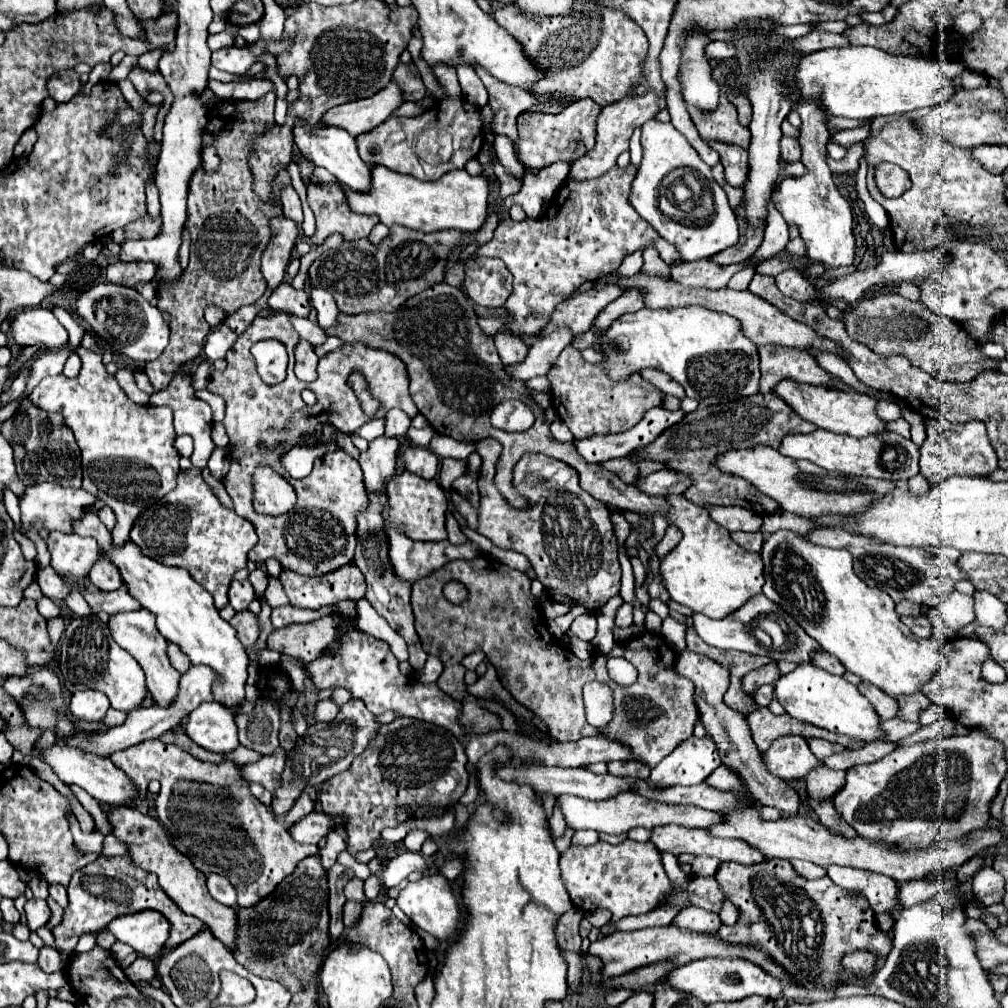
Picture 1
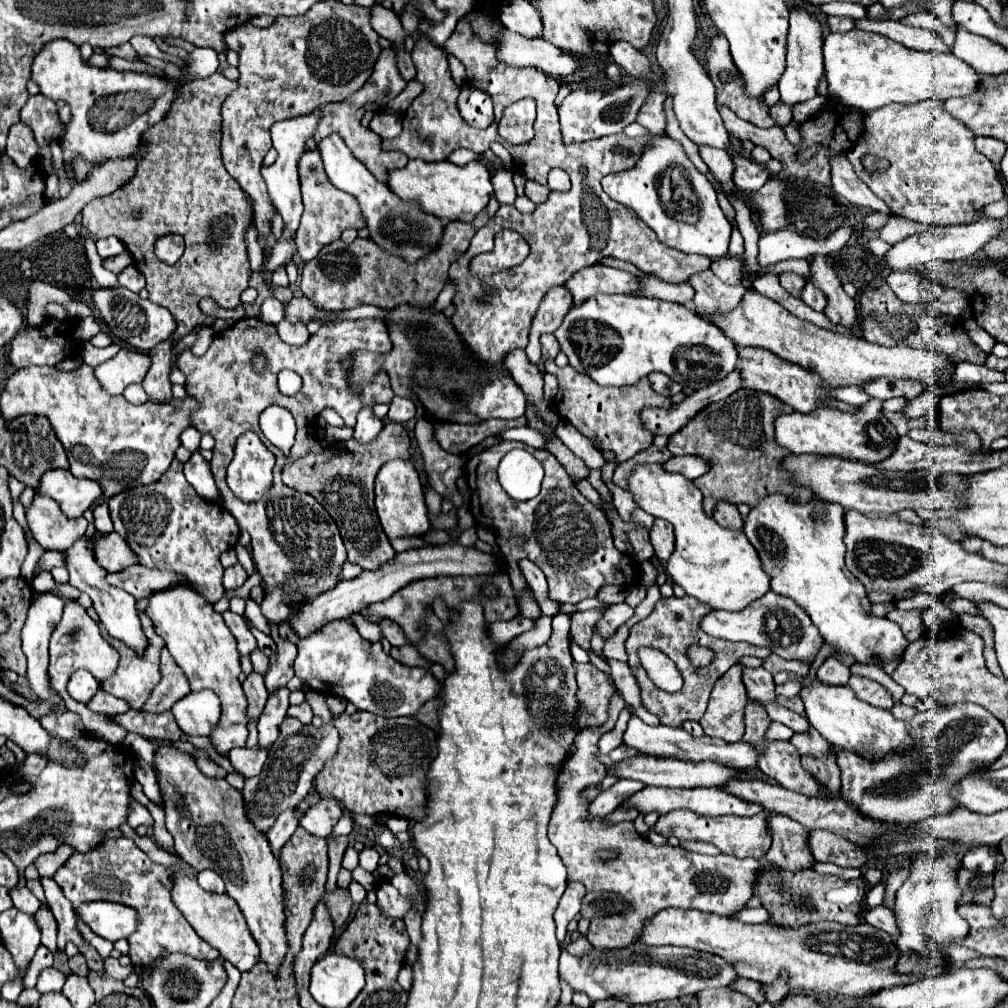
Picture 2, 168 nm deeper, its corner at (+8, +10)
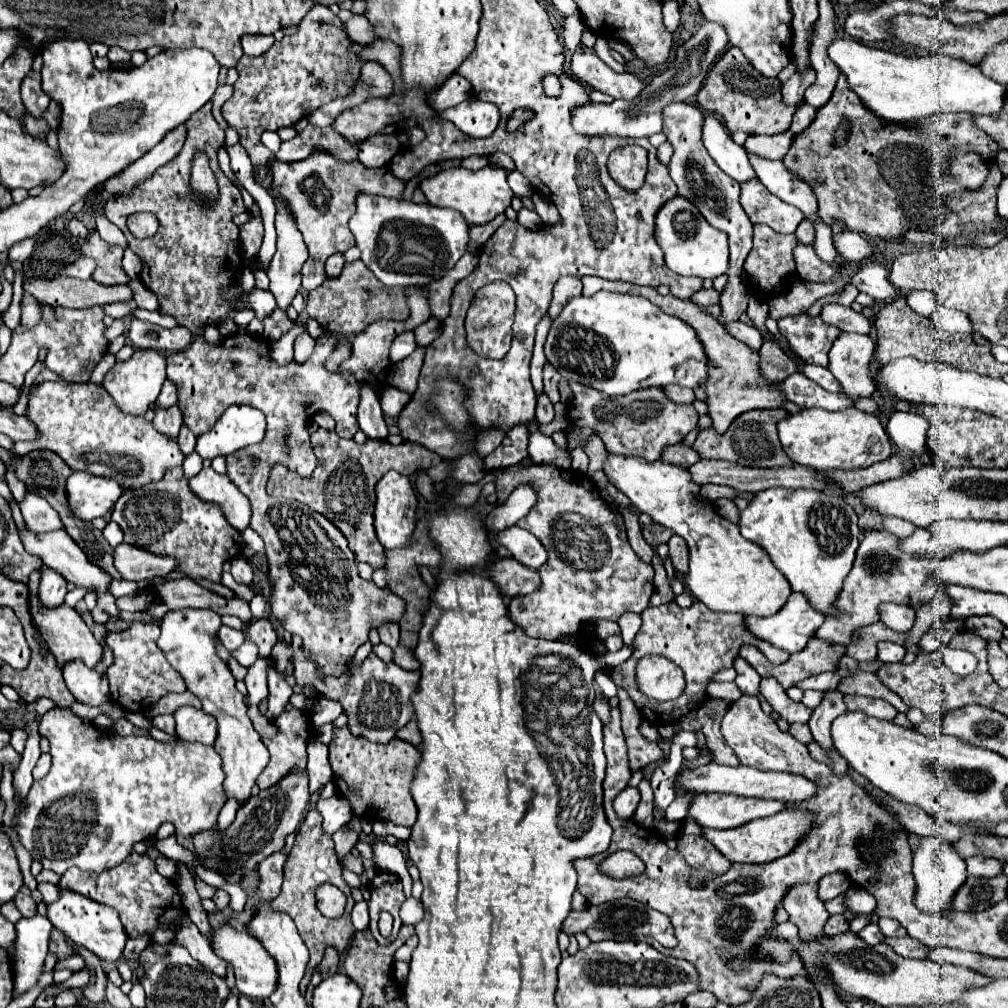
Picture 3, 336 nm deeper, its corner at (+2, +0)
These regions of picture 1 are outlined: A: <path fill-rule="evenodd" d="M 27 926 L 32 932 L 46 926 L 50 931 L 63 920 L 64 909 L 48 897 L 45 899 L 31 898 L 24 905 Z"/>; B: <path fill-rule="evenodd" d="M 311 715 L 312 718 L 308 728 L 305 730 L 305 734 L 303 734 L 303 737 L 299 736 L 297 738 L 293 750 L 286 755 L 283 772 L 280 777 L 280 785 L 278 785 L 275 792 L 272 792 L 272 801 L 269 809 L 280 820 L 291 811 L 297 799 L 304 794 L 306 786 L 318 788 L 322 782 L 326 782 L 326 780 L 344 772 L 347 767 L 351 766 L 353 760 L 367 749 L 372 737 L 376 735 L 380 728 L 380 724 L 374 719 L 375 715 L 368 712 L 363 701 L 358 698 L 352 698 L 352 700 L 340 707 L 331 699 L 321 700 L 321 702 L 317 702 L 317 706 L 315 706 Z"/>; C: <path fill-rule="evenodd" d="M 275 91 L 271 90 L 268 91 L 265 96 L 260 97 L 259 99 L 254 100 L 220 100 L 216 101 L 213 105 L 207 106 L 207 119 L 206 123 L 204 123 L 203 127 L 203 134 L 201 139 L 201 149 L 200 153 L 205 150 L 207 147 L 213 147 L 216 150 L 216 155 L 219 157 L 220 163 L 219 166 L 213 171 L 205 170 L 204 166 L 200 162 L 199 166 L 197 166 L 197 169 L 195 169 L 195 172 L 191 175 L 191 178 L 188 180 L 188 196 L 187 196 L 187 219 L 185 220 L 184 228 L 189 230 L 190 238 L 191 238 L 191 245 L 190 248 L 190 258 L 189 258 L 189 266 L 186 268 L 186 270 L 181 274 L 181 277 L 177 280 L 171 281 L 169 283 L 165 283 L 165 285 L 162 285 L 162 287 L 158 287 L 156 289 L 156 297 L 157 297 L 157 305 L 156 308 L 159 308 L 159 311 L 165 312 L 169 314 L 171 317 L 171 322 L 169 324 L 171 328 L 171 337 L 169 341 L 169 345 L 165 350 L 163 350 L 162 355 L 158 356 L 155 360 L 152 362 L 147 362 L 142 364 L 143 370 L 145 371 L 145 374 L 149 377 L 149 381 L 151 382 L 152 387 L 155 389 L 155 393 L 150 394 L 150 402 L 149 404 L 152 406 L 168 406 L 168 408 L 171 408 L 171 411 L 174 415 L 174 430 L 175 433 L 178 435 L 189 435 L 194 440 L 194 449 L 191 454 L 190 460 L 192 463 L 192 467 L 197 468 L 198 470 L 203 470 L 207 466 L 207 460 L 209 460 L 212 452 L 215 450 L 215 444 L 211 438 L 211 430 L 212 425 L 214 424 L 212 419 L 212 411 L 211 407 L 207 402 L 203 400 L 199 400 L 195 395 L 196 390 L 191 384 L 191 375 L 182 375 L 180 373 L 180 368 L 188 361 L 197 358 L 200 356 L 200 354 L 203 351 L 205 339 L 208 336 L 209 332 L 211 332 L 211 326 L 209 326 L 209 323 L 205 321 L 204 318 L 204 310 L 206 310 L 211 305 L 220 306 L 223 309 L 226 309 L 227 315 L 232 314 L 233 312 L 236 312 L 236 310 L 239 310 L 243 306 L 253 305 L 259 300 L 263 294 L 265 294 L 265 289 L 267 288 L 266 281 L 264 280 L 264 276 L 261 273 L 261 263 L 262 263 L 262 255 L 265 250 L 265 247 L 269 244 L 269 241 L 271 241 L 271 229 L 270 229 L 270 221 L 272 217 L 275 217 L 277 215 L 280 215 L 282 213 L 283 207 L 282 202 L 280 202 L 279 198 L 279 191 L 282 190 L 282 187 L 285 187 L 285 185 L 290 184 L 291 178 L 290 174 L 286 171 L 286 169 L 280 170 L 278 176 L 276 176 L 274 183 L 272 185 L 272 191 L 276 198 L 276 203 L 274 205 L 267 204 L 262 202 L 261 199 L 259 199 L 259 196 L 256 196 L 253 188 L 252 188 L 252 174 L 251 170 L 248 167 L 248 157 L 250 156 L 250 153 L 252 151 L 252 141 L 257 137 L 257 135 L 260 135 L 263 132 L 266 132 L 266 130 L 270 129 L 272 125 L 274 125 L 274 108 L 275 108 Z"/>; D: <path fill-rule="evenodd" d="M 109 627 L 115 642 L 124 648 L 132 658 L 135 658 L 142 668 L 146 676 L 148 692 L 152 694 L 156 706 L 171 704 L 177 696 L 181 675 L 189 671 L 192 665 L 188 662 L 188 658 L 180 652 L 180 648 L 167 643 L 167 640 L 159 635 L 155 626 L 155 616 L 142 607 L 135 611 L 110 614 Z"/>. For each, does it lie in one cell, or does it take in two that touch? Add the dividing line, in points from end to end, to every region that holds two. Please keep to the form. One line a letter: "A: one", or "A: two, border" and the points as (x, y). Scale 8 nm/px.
A: two, border (46, 900), (50, 911), (46, 925)
B: two, border (340, 707), (330, 721), (310, 722)
C: two, border (178, 372), (171, 378), (166, 387), (155, 393)
D: two, border (168, 643), (165, 651), (168, 661), (181, 674)

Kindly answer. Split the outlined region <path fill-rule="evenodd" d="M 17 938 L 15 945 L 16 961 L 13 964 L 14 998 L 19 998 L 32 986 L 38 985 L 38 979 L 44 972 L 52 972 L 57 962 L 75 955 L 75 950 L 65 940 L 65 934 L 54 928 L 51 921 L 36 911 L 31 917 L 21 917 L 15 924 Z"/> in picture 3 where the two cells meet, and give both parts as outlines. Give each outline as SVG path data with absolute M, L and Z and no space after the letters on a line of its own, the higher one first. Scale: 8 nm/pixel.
M36 911L31 917L21 917L15 924L17 938L15 945L16 961L13 964L14 973L14 998L19 998L32 986L38 985L38 979L42 976L45 957L48 952L49 934L54 928L51 921Z
M53 928L49 937L48 954L45 957L43 973L54 971L57 962L76 954L75 950L66 942L65 934L61 930Z

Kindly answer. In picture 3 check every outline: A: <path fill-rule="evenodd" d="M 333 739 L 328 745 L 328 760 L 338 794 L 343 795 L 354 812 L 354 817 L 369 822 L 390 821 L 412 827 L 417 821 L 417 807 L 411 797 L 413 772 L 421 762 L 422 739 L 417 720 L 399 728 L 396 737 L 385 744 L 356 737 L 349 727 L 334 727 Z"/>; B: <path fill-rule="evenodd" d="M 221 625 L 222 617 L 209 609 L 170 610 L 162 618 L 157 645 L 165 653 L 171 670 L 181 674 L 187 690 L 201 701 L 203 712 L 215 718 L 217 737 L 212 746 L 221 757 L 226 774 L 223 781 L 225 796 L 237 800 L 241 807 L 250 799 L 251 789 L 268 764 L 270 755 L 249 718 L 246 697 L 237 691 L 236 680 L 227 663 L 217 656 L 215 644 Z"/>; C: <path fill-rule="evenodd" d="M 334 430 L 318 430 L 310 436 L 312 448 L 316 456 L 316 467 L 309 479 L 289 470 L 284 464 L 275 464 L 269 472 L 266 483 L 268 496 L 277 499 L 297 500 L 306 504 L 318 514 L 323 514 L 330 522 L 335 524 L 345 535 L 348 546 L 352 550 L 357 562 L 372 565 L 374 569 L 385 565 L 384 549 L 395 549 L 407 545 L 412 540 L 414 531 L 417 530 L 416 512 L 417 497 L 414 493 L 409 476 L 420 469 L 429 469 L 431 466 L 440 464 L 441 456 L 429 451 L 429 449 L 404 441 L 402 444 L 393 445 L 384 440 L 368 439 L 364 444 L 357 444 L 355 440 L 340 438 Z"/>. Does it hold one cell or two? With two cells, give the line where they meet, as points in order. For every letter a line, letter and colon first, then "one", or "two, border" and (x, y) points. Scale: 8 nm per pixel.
A: two, border (396, 737), (408, 742), (420, 747)
B: one
C: two, border (408, 477), (398, 471), (390, 470), (375, 484), (372, 521), (376, 539), (384, 548)

